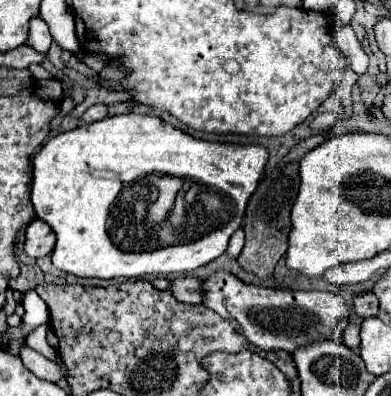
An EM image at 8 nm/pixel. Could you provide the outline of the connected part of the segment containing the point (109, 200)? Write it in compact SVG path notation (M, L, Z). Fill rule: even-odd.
M127 113L127 115L115 115L115 117L105 117L101 121L95 121L91 125L79 125L73 131L65 131L53 139L49 139L41 151L33 157L33 183L31 183L31 205L35 209L37 219L45 221L55 237L55 249L51 253L51 261L57 269L65 271L65 273L73 273L77 277L95 277L95 279L115 279L115 277L127 277L127 279L135 279L135 277L143 277L143 275L171 275L171 273L189 273L201 265L207 265L209 261L217 259L219 255L225 253L229 237L235 233L235 229L241 227L241 219L247 207L249 197L253 195L253 191L257 189L257 183L261 179L263 167L267 163L267 149L261 145L219 145L219 143L209 143L209 141L201 141L195 139L175 127L171 127L169 123L161 121L159 117L151 117L151 115L135 115L135 113ZM163 177L179 177L183 181L181 187L187 187L187 191L181 193L181 187L171 203L171 209L167 209L165 213L155 205L161 191L159 191L159 181Z

